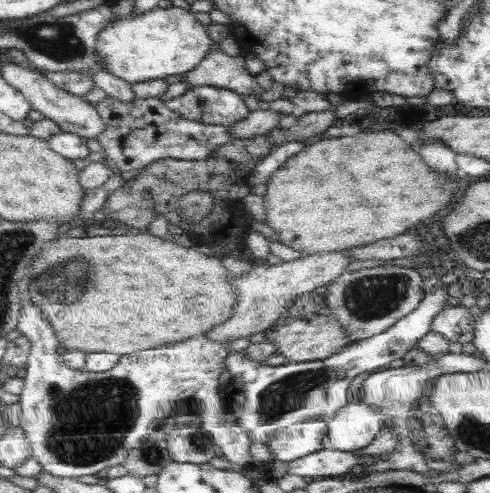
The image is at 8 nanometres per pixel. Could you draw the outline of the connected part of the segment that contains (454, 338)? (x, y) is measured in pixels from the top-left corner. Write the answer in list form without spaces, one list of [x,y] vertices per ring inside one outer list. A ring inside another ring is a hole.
[[[446,305],[434,316],[430,331],[446,337],[446,341],[466,344],[474,336],[473,316],[464,305]]]

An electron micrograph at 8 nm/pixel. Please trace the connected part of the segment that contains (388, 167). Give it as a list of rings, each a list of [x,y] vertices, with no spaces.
[[[360,132],[356,136],[340,136],[340,138],[329,138],[320,140],[316,144],[306,145],[302,152],[298,152],[296,156],[292,156],[284,162],[282,168],[278,168],[270,176],[270,180],[266,182],[266,196],[264,198],[264,212],[266,213],[266,223],[278,234],[278,242],[284,246],[289,246],[292,250],[300,250],[303,255],[315,255],[318,253],[346,251],[356,246],[364,246],[382,238],[392,238],[396,234],[406,232],[410,226],[418,224],[420,220],[426,220],[428,216],[432,216],[434,212],[438,212],[444,204],[450,202],[452,194],[456,192],[456,184],[448,184],[440,174],[430,172],[430,168],[422,162],[422,158],[412,150],[412,146],[408,142],[404,142],[398,134],[394,132]]]

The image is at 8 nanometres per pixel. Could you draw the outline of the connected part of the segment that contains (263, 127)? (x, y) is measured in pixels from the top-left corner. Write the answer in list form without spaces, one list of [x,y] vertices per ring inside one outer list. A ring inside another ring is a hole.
[[[259,108],[250,111],[244,120],[229,126],[229,134],[234,139],[252,139],[252,136],[267,134],[269,130],[278,126],[279,120],[286,114],[270,109],[263,111]]]

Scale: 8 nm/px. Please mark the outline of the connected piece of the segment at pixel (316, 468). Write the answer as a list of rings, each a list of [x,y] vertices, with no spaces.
[[[328,448],[313,452],[312,454],[298,458],[288,463],[288,474],[296,474],[296,476],[317,477],[334,477],[350,472],[356,464],[366,464],[365,458],[358,457],[352,452],[342,452]]]

